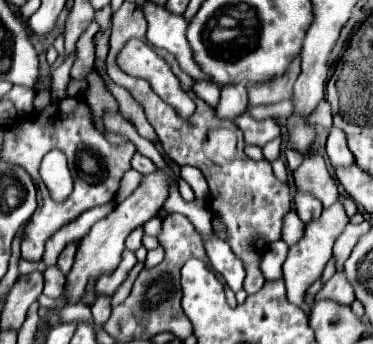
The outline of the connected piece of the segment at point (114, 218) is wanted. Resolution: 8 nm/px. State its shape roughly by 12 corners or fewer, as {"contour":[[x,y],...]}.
{"contour":[[154,171],[80,241],[66,275],[68,303],[110,275],[126,237],[156,217],[168,175]]}

